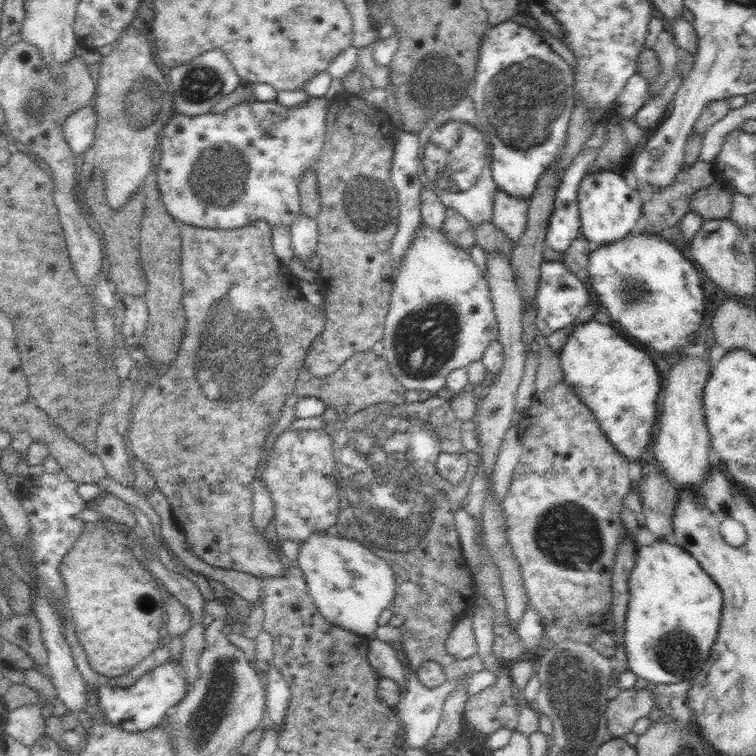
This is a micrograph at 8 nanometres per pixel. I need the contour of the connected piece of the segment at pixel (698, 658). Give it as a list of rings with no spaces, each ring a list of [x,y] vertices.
[[[656,539],[649,546],[640,546],[637,548],[636,562],[631,570],[631,575],[628,577],[629,601],[624,623],[624,644],[628,658],[629,669],[650,682],[656,684],[672,684],[673,682],[692,681],[695,676],[701,671],[705,662],[710,656],[712,645],[715,643],[718,636],[722,616],[722,591],[720,587],[712,580],[712,577],[700,566],[700,563],[681,546],[678,546],[672,540]]]

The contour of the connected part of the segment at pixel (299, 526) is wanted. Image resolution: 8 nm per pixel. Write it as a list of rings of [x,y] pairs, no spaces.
[[[290,426],[276,438],[269,452],[261,478],[269,490],[270,498],[274,503],[274,524],[277,532],[276,538],[282,543],[291,540],[296,544],[306,542],[315,532],[326,532],[330,526],[337,523],[340,508],[335,476],[336,461],[333,453],[333,440],[330,429],[291,429]]]

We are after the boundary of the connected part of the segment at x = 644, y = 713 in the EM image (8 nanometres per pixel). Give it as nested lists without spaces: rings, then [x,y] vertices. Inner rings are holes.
[[[634,688],[630,690],[620,689],[619,694],[610,700],[607,705],[607,726],[610,735],[614,738],[624,736],[633,731],[634,724],[640,719],[648,717],[648,715],[654,710],[654,697],[651,690],[640,689],[636,690]]]

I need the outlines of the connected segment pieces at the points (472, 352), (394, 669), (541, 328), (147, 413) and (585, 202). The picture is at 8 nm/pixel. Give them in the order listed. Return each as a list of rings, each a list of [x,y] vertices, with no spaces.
[[[420,224],[414,242],[410,243],[394,276],[393,292],[381,338],[383,356],[392,376],[406,388],[424,389],[434,394],[445,387],[447,377],[454,370],[468,368],[472,362],[482,360],[484,351],[493,340],[497,340],[498,335],[499,324],[488,282],[473,262],[471,254],[448,242],[443,232]]]
[[[372,638],[368,647],[368,660],[381,678],[391,678],[396,683],[405,681],[406,668],[402,665],[394,647]]]
[[[542,262],[540,268],[540,282],[536,292],[538,332],[548,336],[556,330],[567,327],[574,322],[584,306],[590,302],[591,288],[586,286],[576,275],[572,274],[563,262]]]
[[[256,220],[254,223],[243,226],[243,228],[231,230],[201,228],[186,224],[180,224],[180,228],[182,238],[182,305],[188,315],[188,323],[183,332],[183,340],[176,355],[176,361],[168,369],[164,369],[162,375],[158,375],[151,381],[143,381],[144,396],[140,399],[140,403],[132,409],[130,427],[126,435],[127,444],[132,450],[132,455],[136,455],[153,476],[156,486],[158,486],[157,489],[167,498],[177,525],[183,531],[188,546],[198,558],[202,558],[212,566],[248,572],[259,579],[265,576],[277,577],[287,567],[277,555],[278,550],[275,544],[265,536],[266,531],[258,533],[252,524],[253,492],[251,486],[260,457],[266,451],[264,440],[267,439],[272,430],[270,426],[275,424],[276,419],[281,415],[280,412],[282,412],[286,400],[295,392],[295,383],[300,370],[304,367],[304,360],[309,352],[309,347],[323,331],[325,315],[318,311],[318,308],[304,303],[301,296],[294,289],[284,288],[284,280],[286,280],[284,274],[282,274],[282,281],[280,281],[280,271],[281,268],[284,269],[284,265],[275,256],[272,227],[265,221]]]
[[[616,167],[611,171],[594,171],[583,176],[577,199],[581,232],[590,244],[590,251],[617,242],[630,234],[640,214],[643,214],[643,201],[646,197],[632,184],[626,170]]]

